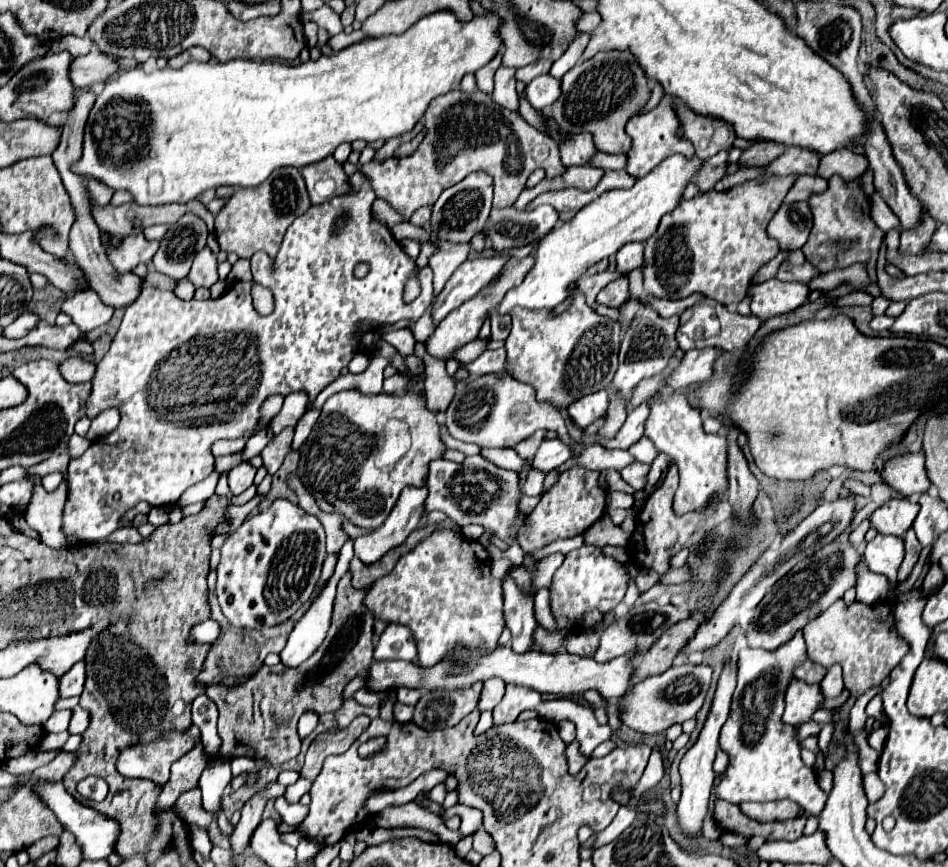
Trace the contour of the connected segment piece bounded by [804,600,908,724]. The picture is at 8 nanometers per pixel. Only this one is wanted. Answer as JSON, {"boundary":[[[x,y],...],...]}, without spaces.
{"boundary":[[[838,600],[826,612],[822,612],[816,620],[806,624],[804,640],[806,640],[808,658],[812,662],[822,664],[824,668],[830,668],[836,662],[842,664],[844,686],[852,692],[850,700],[840,708],[840,712],[842,712],[840,716],[847,724],[854,700],[864,690],[878,686],[892,672],[892,668],[902,660],[902,656],[908,652],[908,646],[896,634],[892,600],[880,602],[880,612],[876,612],[874,606],[866,606],[860,602],[854,602],[850,608],[846,608],[844,600]]]}

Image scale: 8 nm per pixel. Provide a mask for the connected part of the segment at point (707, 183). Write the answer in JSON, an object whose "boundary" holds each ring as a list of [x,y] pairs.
{"boundary":[[[720,152],[702,162],[702,170],[694,178],[694,184],[700,194],[712,190],[714,184],[726,174],[726,156],[728,156],[728,152]]]}

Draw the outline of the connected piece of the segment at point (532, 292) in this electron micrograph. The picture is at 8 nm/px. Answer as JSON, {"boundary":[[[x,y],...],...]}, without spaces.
{"boundary":[[[680,154],[668,156],[646,176],[638,178],[636,184],[628,190],[608,190],[586,208],[582,208],[574,220],[554,228],[546,238],[542,238],[534,252],[534,268],[528,272],[524,282],[512,288],[502,304],[500,314],[508,314],[514,306],[540,310],[540,308],[556,308],[568,296],[568,284],[576,282],[590,266],[608,258],[620,250],[620,246],[628,242],[644,242],[658,228],[664,214],[674,210],[680,202],[682,190],[688,180],[700,170],[700,158],[686,160]]]}

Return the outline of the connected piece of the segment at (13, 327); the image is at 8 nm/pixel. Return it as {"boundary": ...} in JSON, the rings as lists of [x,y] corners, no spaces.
{"boundary":[[[24,312],[20,314],[12,324],[8,324],[4,330],[2,330],[2,336],[4,338],[22,338],[28,334],[28,330],[32,330],[36,324],[38,324],[38,316],[32,314],[32,312]]]}

